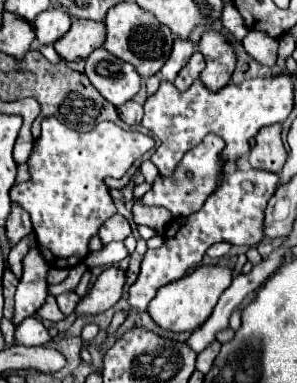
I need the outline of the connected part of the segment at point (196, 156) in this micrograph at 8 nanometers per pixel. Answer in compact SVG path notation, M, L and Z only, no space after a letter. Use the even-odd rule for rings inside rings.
M205 136L201 144L197 144L193 150L189 150L183 156L183 160L179 162L179 168L175 168L175 176L169 176L169 178L157 176L157 180L153 182L153 188L141 198L141 202L149 206L163 206L173 216L187 216L197 212L217 188L217 178L221 174L221 152L223 152L223 138ZM187 170L193 176L187 176Z

